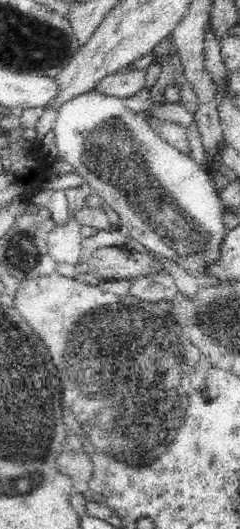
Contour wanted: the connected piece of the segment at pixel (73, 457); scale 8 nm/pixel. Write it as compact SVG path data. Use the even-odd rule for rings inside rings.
M65 449L57 455L56 464L62 474L72 479L72 495L87 492L93 475L93 461L83 451Z

